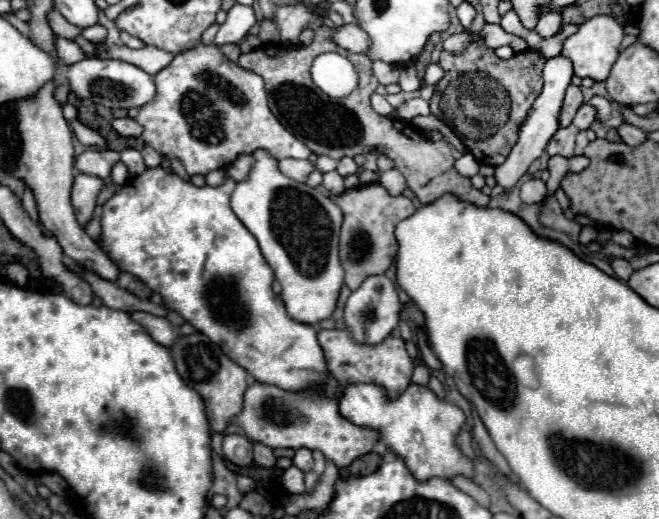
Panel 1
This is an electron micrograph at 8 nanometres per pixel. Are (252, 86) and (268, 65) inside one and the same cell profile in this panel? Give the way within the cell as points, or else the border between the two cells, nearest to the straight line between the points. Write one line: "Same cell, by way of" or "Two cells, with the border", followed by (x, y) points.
Two cells, with the border (237, 63), (240, 68), (245, 68), (263, 78), (270, 110), (288, 132), (297, 136), (298, 140), (301, 140), (306, 145)

